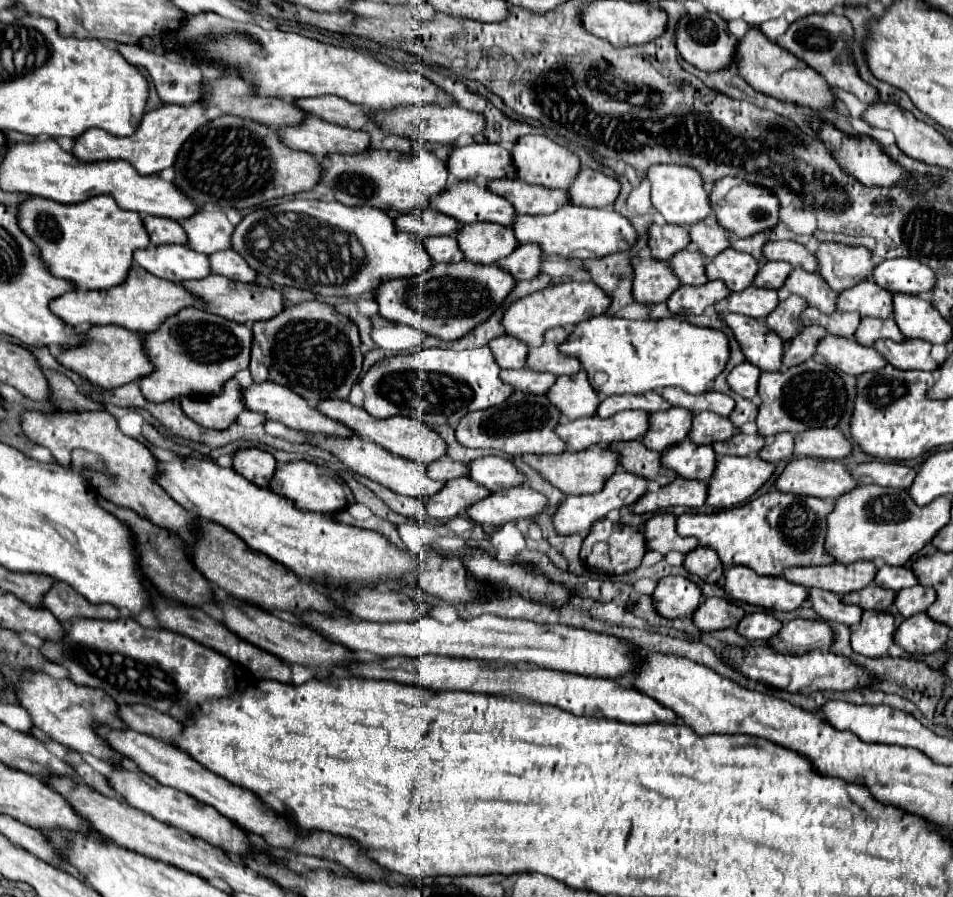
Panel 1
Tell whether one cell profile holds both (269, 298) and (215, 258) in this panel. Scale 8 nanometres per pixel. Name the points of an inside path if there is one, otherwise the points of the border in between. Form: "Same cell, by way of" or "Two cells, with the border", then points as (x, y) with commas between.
Two cells, with the border (211, 274), (218, 274), (224, 277), (228, 277), (228, 279), (233, 279), (234, 281), (241, 281), (242, 283), (247, 284), (254, 282)

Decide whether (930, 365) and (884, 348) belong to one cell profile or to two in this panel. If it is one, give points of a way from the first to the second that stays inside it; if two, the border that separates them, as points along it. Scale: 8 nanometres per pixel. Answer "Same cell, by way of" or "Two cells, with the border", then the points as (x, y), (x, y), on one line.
Same cell, by way of (886, 353)

